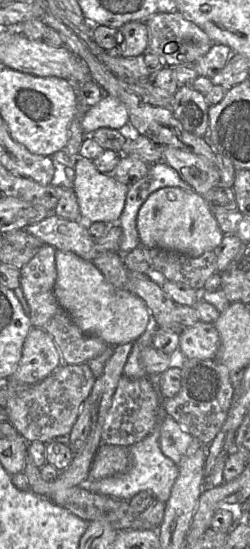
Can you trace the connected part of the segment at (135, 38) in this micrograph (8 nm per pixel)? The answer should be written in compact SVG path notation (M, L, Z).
M132 21L124 24L118 29L118 45L114 50L108 52L114 52L123 57L140 57L143 56L148 50L149 32L145 21Z

